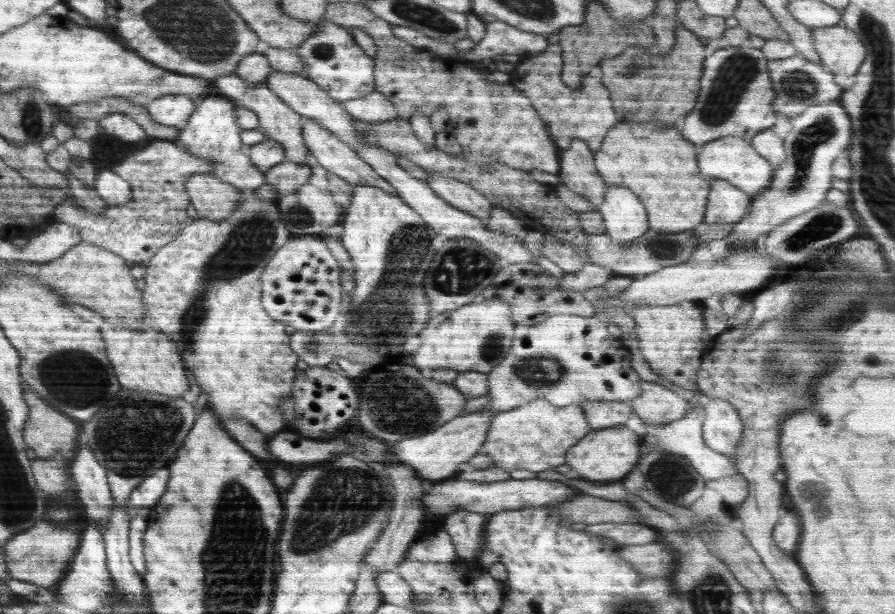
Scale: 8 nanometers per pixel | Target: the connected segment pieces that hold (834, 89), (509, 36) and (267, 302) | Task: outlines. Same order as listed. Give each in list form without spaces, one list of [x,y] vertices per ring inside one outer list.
[[[800,54],[783,60],[770,61],[767,65],[772,87],[776,91],[772,107],[776,109],[776,114],[782,112],[788,120],[802,113],[802,110],[808,108],[810,104],[828,103],[842,94],[842,88],[834,82],[833,73],[825,69],[820,62],[811,61]]]
[[[496,20],[487,24],[485,37],[474,45],[471,52],[461,54],[461,58],[474,64],[502,54],[516,54],[521,58],[538,57],[551,41],[540,34],[518,30],[506,22]]]
[[[323,236],[291,237],[274,253],[260,276],[260,303],[273,320],[292,326],[296,331],[326,331],[339,325],[344,312],[339,268]]]

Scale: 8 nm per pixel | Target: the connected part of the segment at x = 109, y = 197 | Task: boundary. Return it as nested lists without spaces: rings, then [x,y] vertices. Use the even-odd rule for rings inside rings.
[[[102,169],[96,176],[94,190],[109,206],[120,206],[132,200],[133,187],[128,180],[118,176],[113,170]]]

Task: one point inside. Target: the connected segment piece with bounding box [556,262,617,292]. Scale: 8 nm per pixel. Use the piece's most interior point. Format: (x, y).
(590, 276)

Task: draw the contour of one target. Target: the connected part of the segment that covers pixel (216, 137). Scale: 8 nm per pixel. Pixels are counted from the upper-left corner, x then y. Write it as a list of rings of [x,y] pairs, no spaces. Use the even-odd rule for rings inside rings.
[[[216,92],[207,94],[197,100],[195,111],[188,118],[188,124],[180,130],[178,142],[186,152],[198,156],[212,164],[210,173],[220,182],[232,184],[237,189],[257,189],[266,182],[266,174],[250,162],[240,138],[241,128],[234,116],[236,106],[226,97]]]

